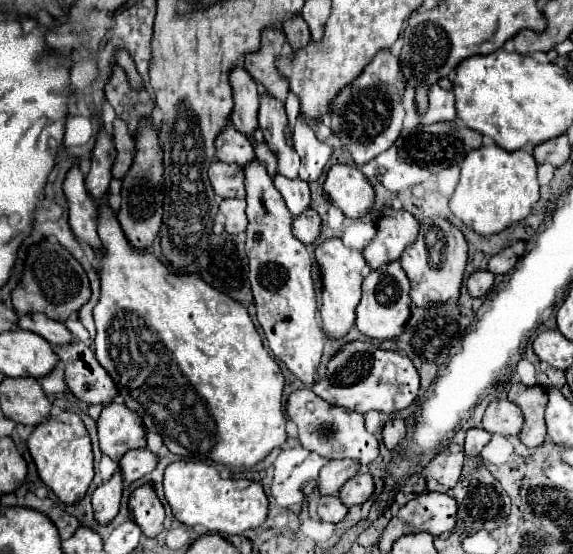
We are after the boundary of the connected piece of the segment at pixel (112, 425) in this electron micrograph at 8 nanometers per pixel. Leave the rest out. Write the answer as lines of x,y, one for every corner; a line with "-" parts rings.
110,403
102,409
102,415
98,419
98,437
100,437
100,449
104,455
108,455
112,461
120,461
122,455
130,449
142,449
146,447
146,429
142,427
142,419
134,415
126,405

